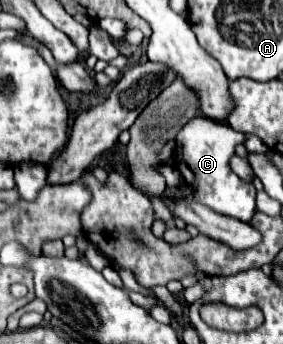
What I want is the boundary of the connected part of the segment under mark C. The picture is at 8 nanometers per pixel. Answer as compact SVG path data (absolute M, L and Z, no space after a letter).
M198 116L190 120L176 136L176 168L180 170L182 178L192 184L194 198L198 202L212 208L214 212L236 216L238 220L248 222L256 210L256 188L252 182L240 180L228 164L234 156L234 146L244 140L244 132L234 132L234 128L228 124Z

